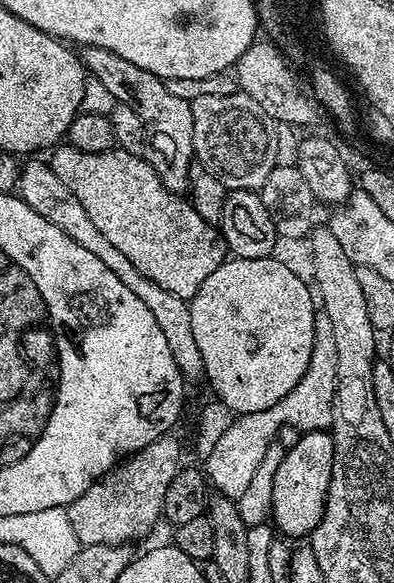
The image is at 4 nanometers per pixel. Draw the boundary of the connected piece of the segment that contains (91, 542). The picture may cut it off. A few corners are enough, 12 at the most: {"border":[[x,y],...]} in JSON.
{"border":[[152,440],[66,507],[82,546],[125,546],[162,518],[183,465]]}

